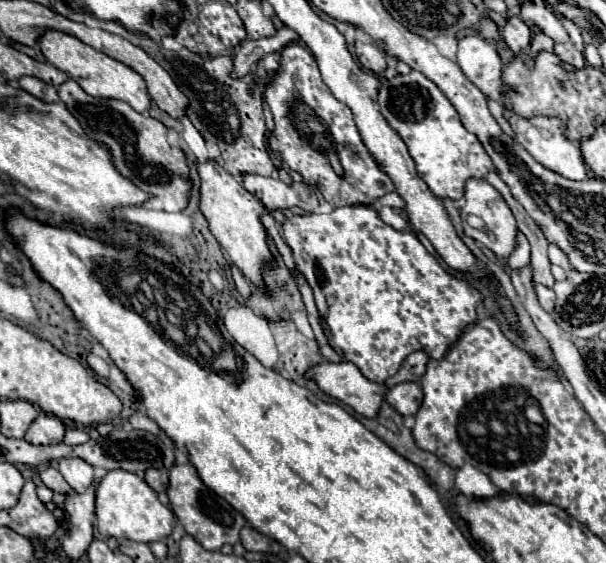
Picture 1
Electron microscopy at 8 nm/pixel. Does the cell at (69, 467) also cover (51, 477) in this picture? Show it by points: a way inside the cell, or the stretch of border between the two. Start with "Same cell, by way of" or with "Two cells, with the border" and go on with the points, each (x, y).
Two cells, with the border (55, 465), (64, 477), (64, 480), (72, 487), (70, 494)

